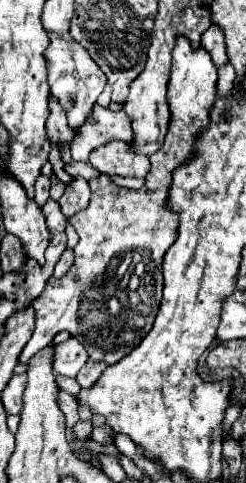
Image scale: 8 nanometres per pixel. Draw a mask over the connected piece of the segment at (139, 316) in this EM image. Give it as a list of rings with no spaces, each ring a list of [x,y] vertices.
[[[180,39],[172,51],[172,79],[168,83],[168,103],[170,103],[170,127],[164,137],[162,147],[150,155],[150,171],[144,177],[142,189],[122,189],[116,187],[110,179],[110,175],[100,175],[90,181],[90,207],[86,211],[80,211],[70,219],[70,223],[76,227],[80,239],[74,247],[74,265],[62,279],[50,277],[42,295],[32,301],[34,313],[36,313],[36,329],[32,333],[32,339],[22,349],[18,363],[28,363],[40,349],[52,343],[54,335],[60,331],[68,331],[72,337],[76,337],[90,359],[94,361],[106,361],[108,365],[118,363],[122,357],[126,357],[150,331],[154,317],[158,313],[160,301],[162,301],[162,255],[174,243],[178,235],[178,217],[164,209],[166,195],[170,189],[170,179],[176,167],[188,163],[194,159],[196,151],[196,139],[198,135],[210,125],[210,109],[216,99],[216,67],[210,59],[210,55],[200,47],[194,51],[186,39]]]

